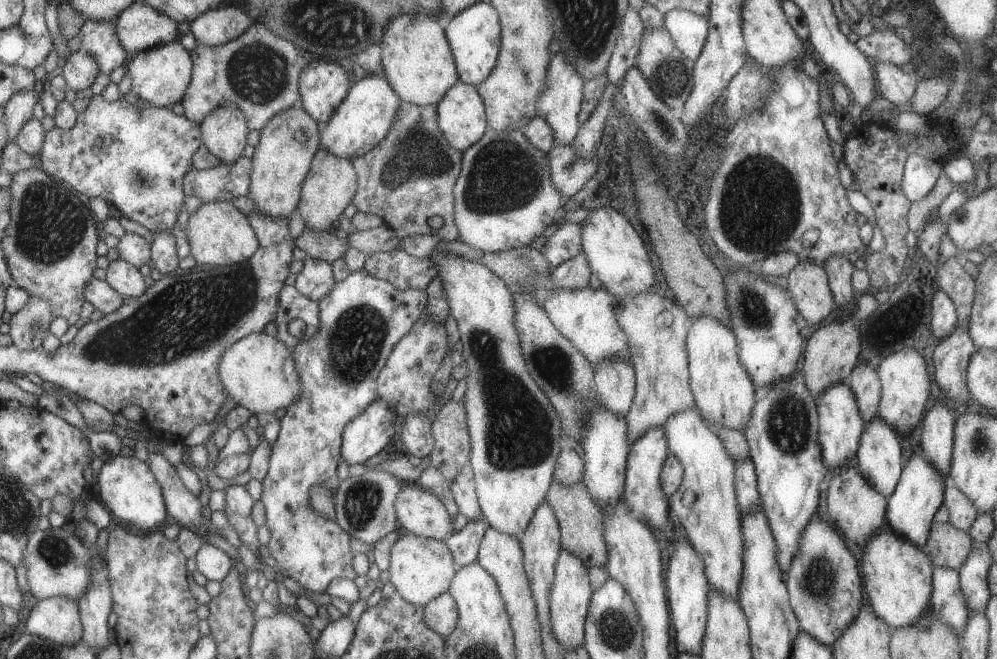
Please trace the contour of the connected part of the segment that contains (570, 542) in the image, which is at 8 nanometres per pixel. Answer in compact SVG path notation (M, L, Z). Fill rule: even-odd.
M554 480L546 493L545 502L553 509L560 527L560 544L575 554L589 569L594 565L605 567L607 563L607 546L603 536L603 516L595 498L589 493L583 481L570 486Z

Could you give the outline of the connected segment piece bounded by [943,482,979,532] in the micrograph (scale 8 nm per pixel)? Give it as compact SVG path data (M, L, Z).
M950 482L949 486L945 488L943 504L950 511L949 521L953 526L968 532L979 513L975 504L959 488L956 488Z

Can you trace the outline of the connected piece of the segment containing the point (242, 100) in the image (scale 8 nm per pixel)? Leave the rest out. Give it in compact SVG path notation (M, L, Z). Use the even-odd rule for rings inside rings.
M255 22L238 38L223 45L213 47L198 44L190 54L193 73L182 105L185 108L185 116L192 122L200 125L206 115L216 107L220 107L222 103L232 103L243 112L250 129L261 131L273 116L287 108L300 106L299 80L309 58L298 54L297 46L293 42L276 36L264 23Z

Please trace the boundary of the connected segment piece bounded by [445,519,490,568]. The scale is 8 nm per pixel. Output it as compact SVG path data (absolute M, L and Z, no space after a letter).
M472 519L445 540L458 568L476 562L485 530L489 527L486 519Z

